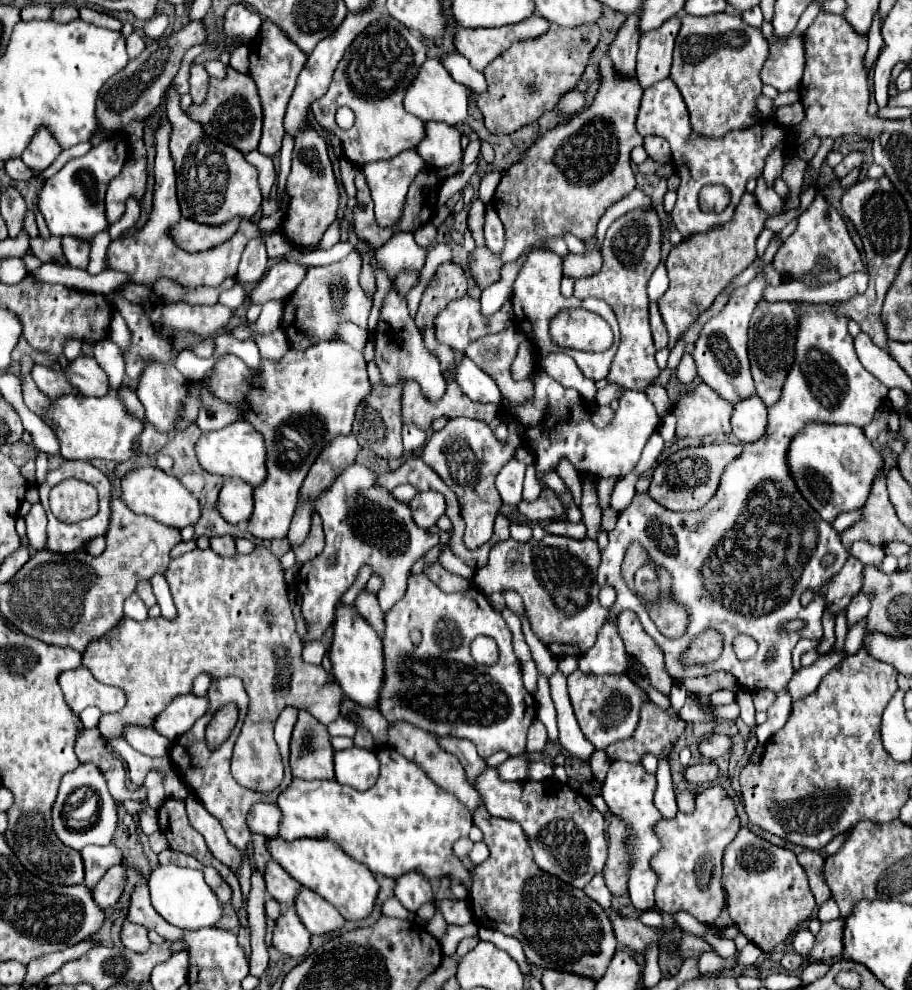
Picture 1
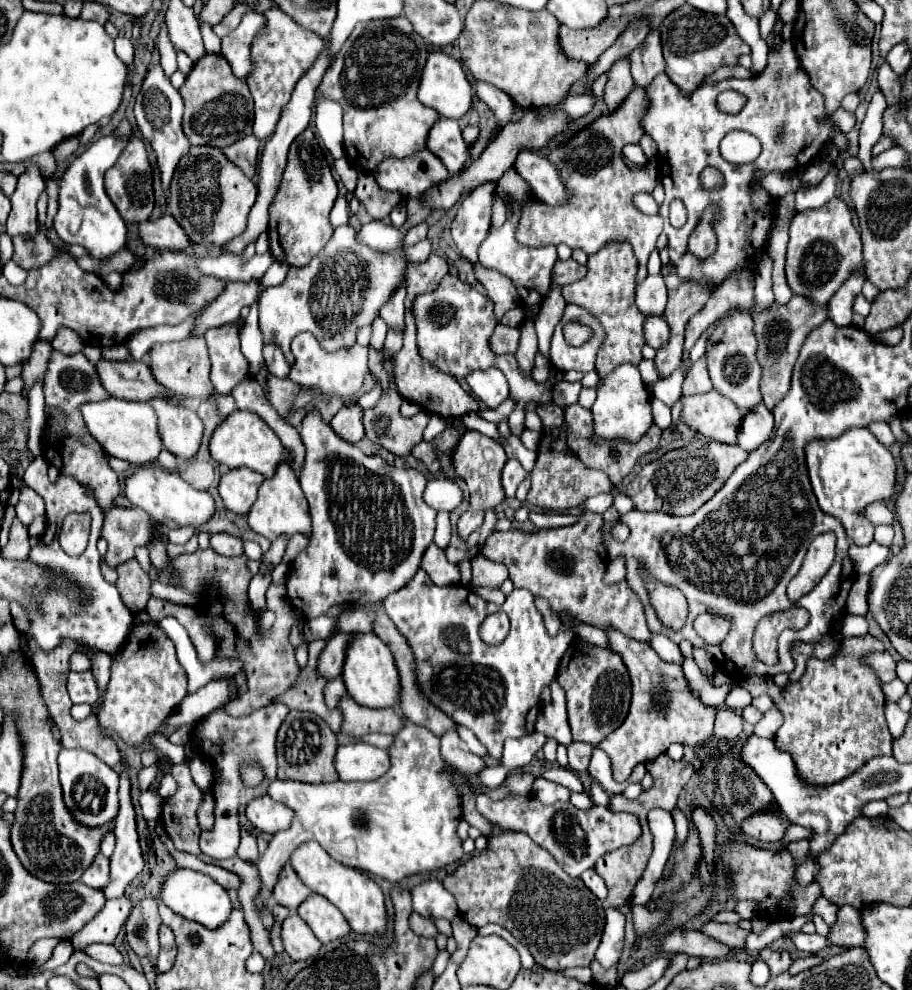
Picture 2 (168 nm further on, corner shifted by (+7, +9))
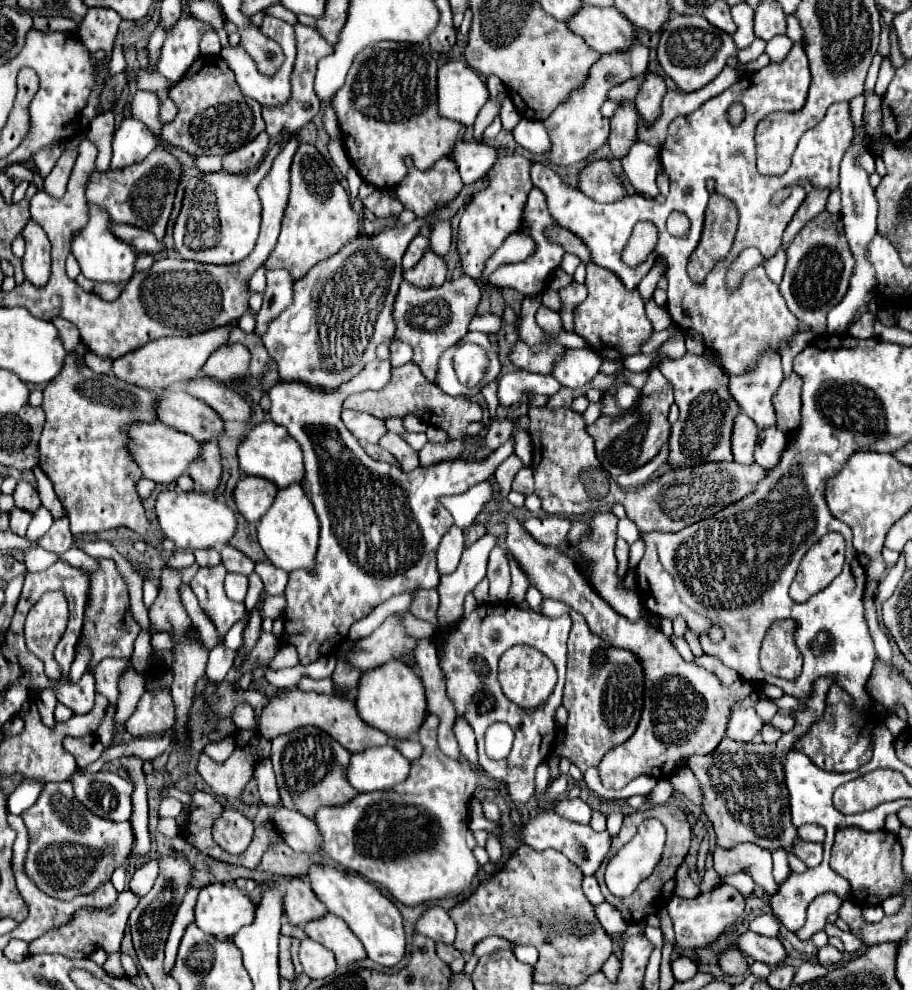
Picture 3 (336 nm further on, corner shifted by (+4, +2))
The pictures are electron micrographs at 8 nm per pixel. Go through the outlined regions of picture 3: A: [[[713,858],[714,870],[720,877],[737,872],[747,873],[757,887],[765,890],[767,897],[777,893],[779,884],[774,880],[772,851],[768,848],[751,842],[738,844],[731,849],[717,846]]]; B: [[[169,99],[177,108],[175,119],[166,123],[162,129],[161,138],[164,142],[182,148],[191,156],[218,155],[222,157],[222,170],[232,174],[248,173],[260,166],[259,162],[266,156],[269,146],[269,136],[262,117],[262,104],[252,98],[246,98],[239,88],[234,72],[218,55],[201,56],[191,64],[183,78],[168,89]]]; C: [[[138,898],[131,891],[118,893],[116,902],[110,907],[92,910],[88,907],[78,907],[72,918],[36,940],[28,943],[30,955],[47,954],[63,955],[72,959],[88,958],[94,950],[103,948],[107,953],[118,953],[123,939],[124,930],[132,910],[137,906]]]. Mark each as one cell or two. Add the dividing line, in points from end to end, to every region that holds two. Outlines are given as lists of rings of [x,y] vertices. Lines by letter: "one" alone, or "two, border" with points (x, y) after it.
A: one
B: two, border (265, 131), (261, 131), (251, 141), (222, 157)
C: one

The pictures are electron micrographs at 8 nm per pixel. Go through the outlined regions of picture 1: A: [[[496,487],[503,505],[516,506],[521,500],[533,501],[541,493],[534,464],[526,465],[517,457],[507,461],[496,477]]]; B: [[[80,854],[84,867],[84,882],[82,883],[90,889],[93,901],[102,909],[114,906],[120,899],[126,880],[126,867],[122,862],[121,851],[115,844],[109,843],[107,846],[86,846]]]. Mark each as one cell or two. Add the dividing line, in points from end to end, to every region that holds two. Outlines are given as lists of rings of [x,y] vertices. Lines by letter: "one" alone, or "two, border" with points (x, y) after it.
A: two, border (526, 465), (521, 490), (522, 499)
B: two, border (121, 862), (113, 865), (90, 889)

